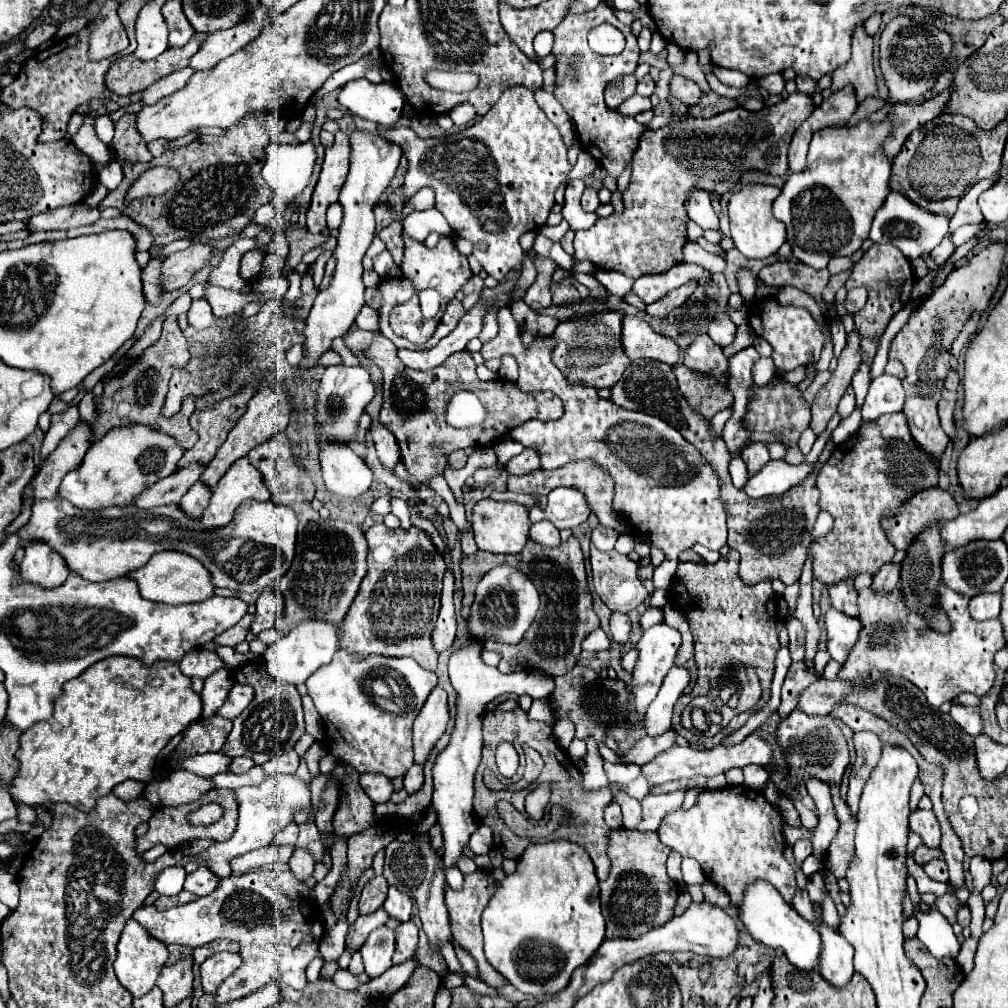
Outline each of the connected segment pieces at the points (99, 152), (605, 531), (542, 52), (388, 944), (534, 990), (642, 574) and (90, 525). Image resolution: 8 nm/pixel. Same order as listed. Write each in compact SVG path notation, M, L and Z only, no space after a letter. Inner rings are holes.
M85 114L81 128L77 130L77 134L71 136L71 142L85 152L93 162L109 162L109 148L107 144L103 144L97 134L95 134L95 118L91 114Z
M599 524L599 526L593 530L593 538L591 538L591 542L593 542L599 550L613 550L617 538L619 538L619 534L617 534L615 530L611 530L611 528Z
M543 31L539 33L534 40L535 53L540 57L545 57L551 53L554 43L552 32Z
M383 926L383 928L371 932L367 944L363 944L363 948L361 948L365 974L369 978L375 978L375 976L381 976L385 970L389 970L393 966L391 964L393 950L395 950L393 930L387 930Z
M551 840L545 844L531 844L517 860L517 870L505 876L491 902L483 910L483 936L485 958L489 964L505 976L517 990L529 996L555 994L569 984L569 978L577 966L591 960L595 950L605 940L605 918L599 902L599 880L595 866L585 848L569 840Z
M649 564L649 566L639 566L639 572L637 572L637 574L639 574L639 580L643 582L643 586L647 588L647 592L651 594L651 592L655 590L653 580L651 580L651 578L653 578L653 566L651 566L651 564Z
M35 498L31 518L19 530L19 540L23 548L31 542L45 542L65 560L69 572L89 582L105 582L125 576L127 572L147 564L147 560L157 552L179 550L197 558L209 570L213 586L251 594L271 586L271 582L291 566L297 540L297 516L287 506L247 500L239 506L231 524L217 530L203 530L197 520L187 520L187 516L179 512L177 504L149 510L135 506L85 510L61 498Z

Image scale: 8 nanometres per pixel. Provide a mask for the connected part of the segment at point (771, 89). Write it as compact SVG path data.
M769 74L765 78L759 78L761 88L765 88L769 94L781 94L785 90L785 80L781 74Z

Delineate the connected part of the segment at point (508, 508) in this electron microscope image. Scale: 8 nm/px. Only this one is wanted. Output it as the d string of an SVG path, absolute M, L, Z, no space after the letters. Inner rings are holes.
M483 498L473 508L473 532L479 550L493 554L519 554L529 538L529 516L527 508L517 502L499 502L493 498Z

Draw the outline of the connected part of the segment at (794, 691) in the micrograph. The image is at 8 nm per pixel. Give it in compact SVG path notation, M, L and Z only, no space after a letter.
M793 662L785 676L785 684L781 688L781 704L777 708L777 714L781 718L789 716L793 712L793 708L797 706L799 694L813 682L815 682L815 676L811 676L811 672L807 672L807 668L803 668L803 662Z

